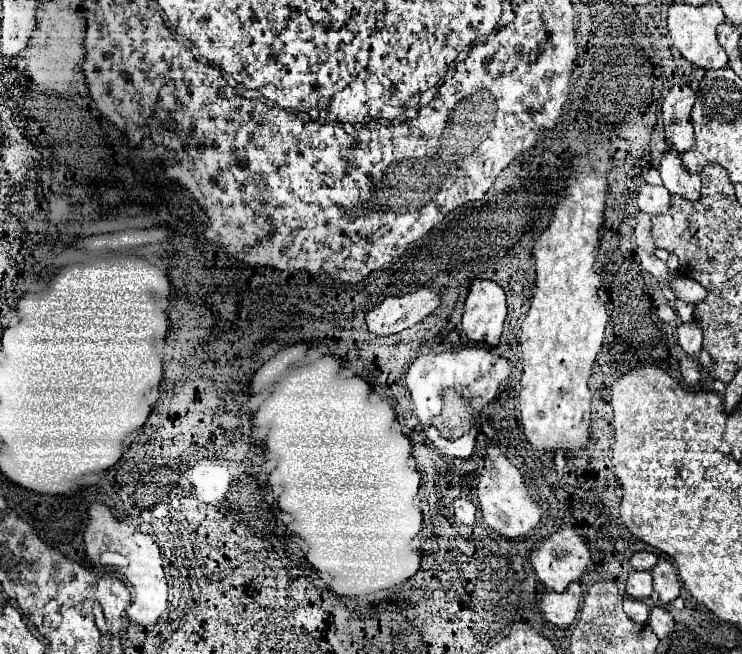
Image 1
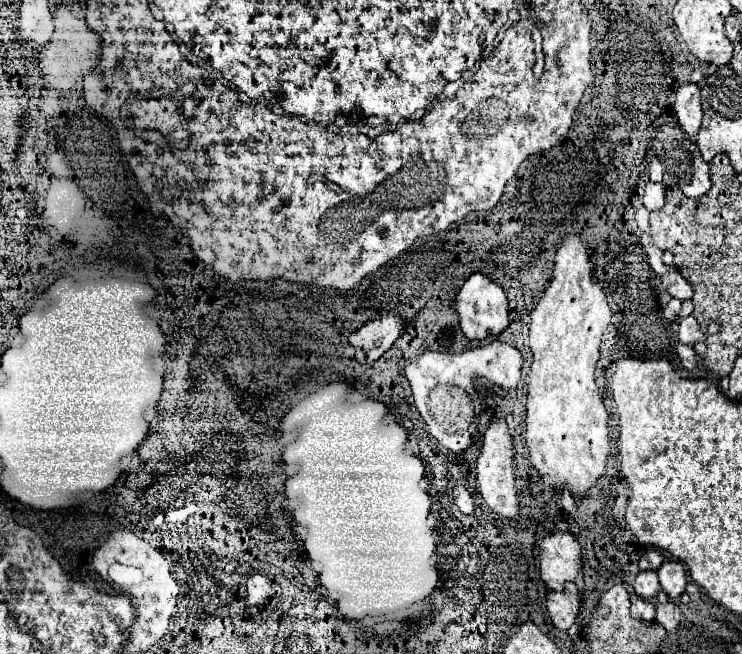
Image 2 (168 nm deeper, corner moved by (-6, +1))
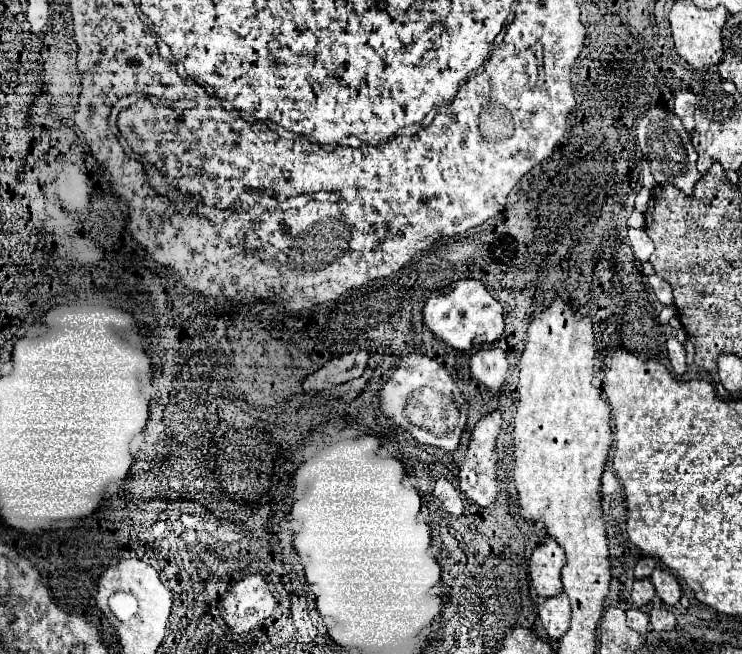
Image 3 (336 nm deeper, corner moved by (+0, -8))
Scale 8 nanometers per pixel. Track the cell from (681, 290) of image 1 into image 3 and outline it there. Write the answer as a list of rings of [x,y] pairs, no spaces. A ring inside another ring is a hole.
[[[652,274],[648,280],[650,280],[650,286],[652,286],[656,298],[658,298],[662,304],[668,304],[668,306],[674,304],[674,300],[672,300],[672,286],[670,286],[666,280],[658,278],[656,274]]]

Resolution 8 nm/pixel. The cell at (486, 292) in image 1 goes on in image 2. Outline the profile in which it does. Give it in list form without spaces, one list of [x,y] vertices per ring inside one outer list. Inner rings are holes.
[[[474,273],[466,279],[466,283],[460,287],[458,295],[456,295],[456,311],[458,311],[458,317],[460,317],[460,327],[462,327],[462,333],[468,337],[468,339],[486,339],[488,335],[500,335],[510,319],[508,319],[508,299],[506,299],[506,293],[500,285],[496,285],[494,281],[490,281],[488,277],[484,277],[482,273]]]

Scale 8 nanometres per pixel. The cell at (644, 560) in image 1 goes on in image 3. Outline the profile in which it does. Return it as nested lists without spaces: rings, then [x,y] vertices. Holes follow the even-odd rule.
[[[640,558],[636,568],[634,568],[634,576],[636,578],[648,578],[652,574],[652,570],[656,568],[656,560],[654,558]]]

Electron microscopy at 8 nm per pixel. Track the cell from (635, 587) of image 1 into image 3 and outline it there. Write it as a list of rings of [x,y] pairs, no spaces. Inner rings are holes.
[[[642,578],[642,580],[636,580],[634,582],[634,588],[632,588],[632,600],[636,606],[646,606],[648,602],[652,602],[656,590],[652,586],[652,582],[648,578]]]

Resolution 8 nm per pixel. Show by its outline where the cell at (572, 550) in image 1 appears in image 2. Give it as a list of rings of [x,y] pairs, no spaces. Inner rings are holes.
[[[552,533],[540,543],[540,577],[552,591],[562,591],[566,581],[576,581],[582,569],[582,547],[574,533]]]

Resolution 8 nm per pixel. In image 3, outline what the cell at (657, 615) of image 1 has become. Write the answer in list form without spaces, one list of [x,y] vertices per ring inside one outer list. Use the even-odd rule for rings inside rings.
[[[652,608],[650,610],[650,624],[654,630],[664,632],[664,630],[672,630],[676,624],[674,614],[668,608]]]

